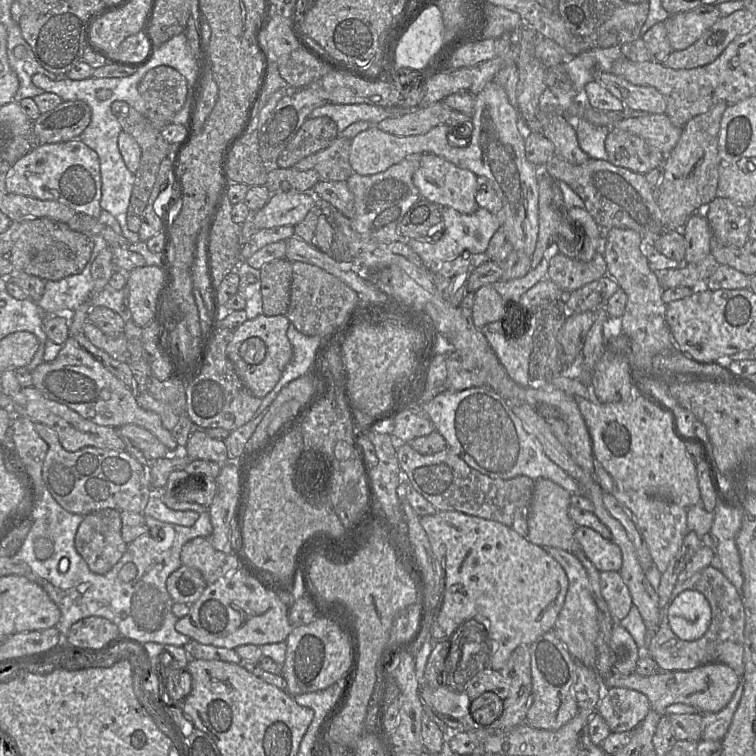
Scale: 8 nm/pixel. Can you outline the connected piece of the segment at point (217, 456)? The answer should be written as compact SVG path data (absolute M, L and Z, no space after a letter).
M194 429L185 449L192 460L212 461L221 467L229 462L225 442L210 437L204 429Z

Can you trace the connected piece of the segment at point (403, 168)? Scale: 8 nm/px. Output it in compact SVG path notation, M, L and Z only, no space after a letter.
M413 153L401 162L392 165L384 172L362 176L353 173L346 183L354 196L354 216L351 226L362 236L382 242L394 242L401 238L399 223L410 209L420 199L420 192L413 183L413 174L420 166L423 153Z

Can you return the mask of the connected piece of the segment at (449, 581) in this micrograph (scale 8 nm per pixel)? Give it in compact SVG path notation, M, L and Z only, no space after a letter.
M438 511L434 515L420 517L433 553L439 561L445 577L445 589L439 610L432 619L430 641L425 641L415 657L415 672L421 686L421 703L425 713L439 726L447 736L454 732L433 712L425 702L423 676L428 658L436 643L448 640L465 621L473 620L484 625L485 631L494 639L491 651L491 667L500 670L504 667L512 652L520 645L531 645L541 635L552 631L557 617L564 605L569 581L563 567L541 546L531 543L510 527L493 520L467 515L459 511Z

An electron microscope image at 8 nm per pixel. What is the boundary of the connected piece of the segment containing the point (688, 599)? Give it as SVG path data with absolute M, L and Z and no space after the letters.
M685 590L672 602L667 602L667 619L679 639L694 640L702 637L709 628L711 607L702 593Z

